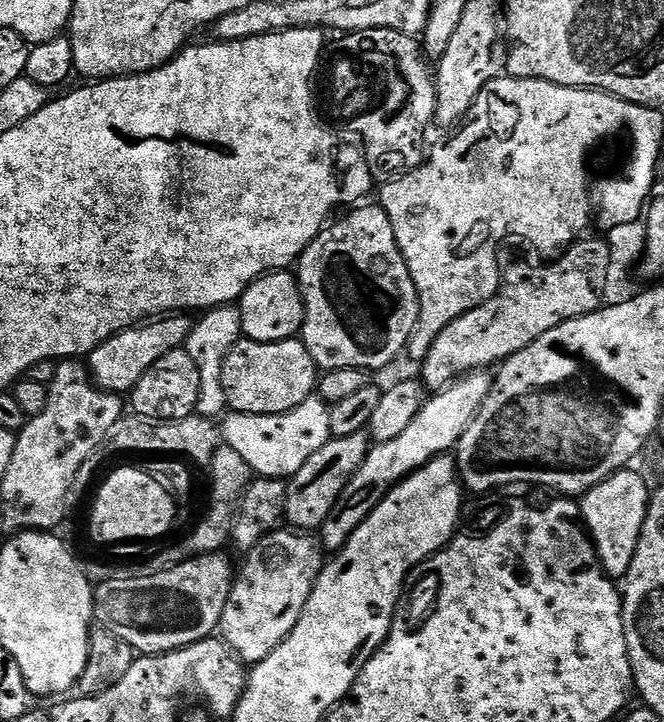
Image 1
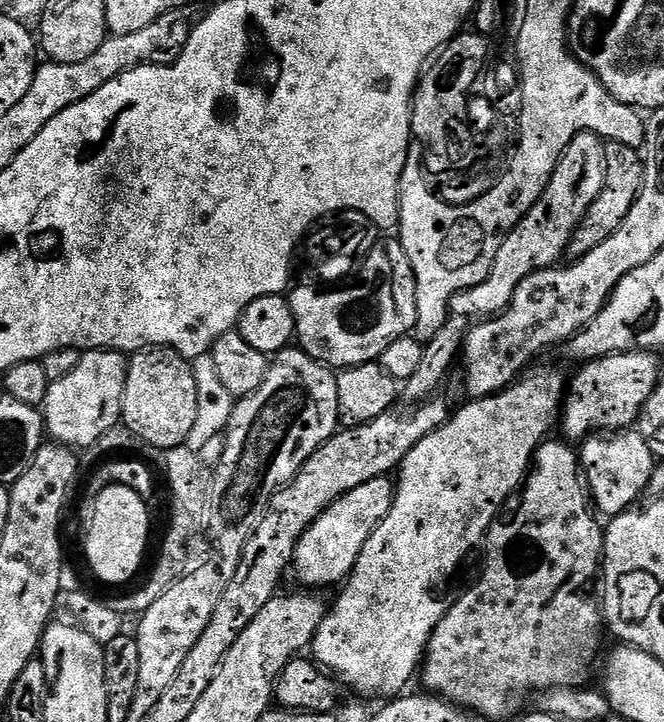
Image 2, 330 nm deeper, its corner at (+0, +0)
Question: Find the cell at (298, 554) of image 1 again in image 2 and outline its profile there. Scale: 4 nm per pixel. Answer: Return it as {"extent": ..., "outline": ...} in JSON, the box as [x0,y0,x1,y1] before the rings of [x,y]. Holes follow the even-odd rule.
{"extent":[291,476,394,590],"outline":[[[379,476],[354,490],[350,490],[342,498],[338,498],[323,512],[319,518],[302,534],[296,543],[296,557],[291,567],[296,568],[296,576],[303,587],[308,590],[320,590],[327,584],[343,585],[358,562],[358,554],[362,554],[362,546],[374,534],[374,530],[390,514],[394,484],[388,476]]]}

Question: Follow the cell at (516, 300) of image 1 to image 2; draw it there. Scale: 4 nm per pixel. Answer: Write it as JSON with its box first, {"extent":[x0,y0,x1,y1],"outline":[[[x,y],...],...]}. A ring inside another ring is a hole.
{"extent":[568,142,644,258],"outline":[[[612,142],[607,145],[606,151],[608,169],[604,179],[604,188],[586,210],[582,223],[576,227],[576,232],[568,244],[569,257],[579,258],[590,254],[590,250],[602,246],[602,242],[606,242],[606,238],[610,238],[610,234],[614,234],[614,230],[622,226],[626,214],[630,214],[640,188],[644,184],[644,161],[637,149],[626,146],[623,142]]]}

